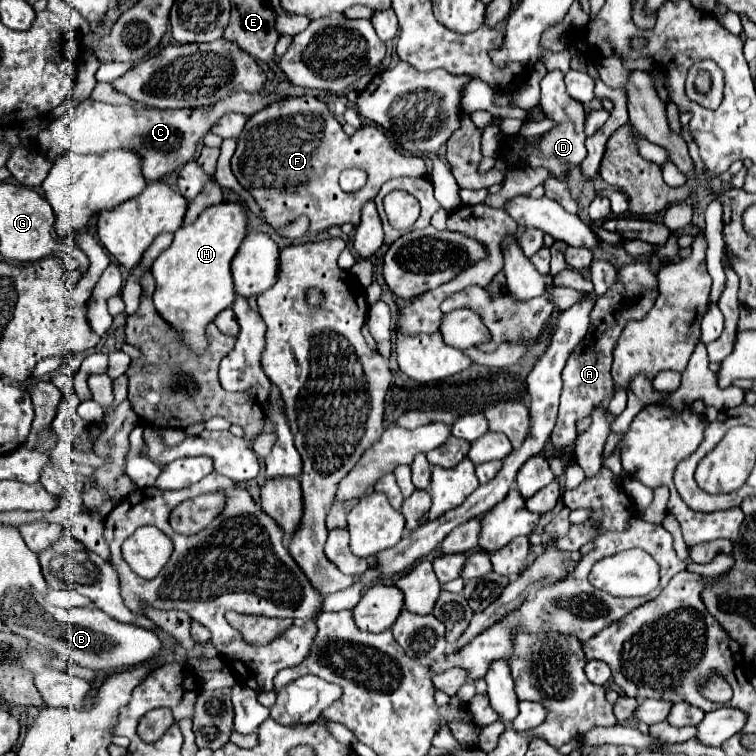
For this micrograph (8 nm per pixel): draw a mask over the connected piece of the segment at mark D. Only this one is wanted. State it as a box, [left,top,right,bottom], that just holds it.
[527,70,585,212]

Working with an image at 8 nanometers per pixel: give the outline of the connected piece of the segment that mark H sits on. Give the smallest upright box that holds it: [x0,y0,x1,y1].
[153,202,247,352]

